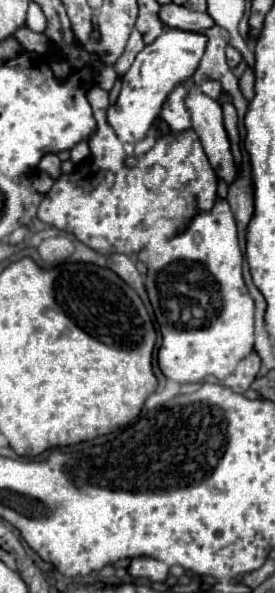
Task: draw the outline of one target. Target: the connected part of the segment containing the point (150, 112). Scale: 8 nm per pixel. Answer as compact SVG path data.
M164 30L152 44L136 56L130 70L124 74L122 90L116 104L108 108L108 122L122 142L138 142L146 136L150 124L160 114L164 100L172 88L184 80L190 80L206 48L206 36L186 30Z

